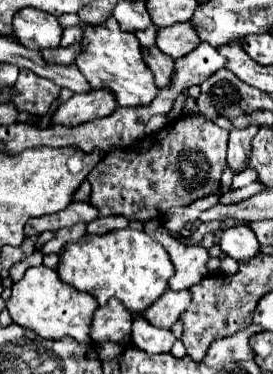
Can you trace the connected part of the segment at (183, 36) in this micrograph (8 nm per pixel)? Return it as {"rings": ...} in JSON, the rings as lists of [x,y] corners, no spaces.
{"rings":[[[190,20],[164,28],[164,30],[158,30],[156,46],[162,52],[170,54],[172,58],[180,58],[180,56],[192,52],[198,44],[200,44],[200,36],[198,36],[196,26]]]}

